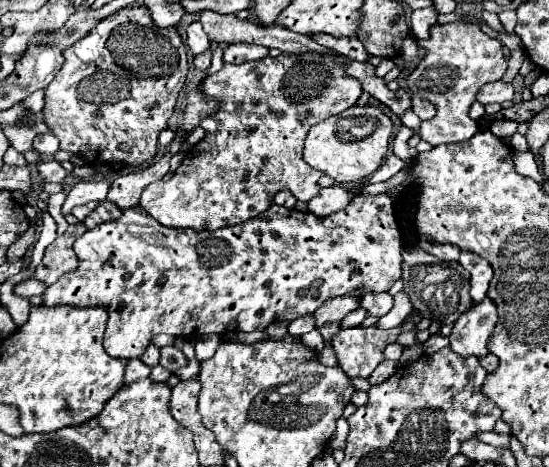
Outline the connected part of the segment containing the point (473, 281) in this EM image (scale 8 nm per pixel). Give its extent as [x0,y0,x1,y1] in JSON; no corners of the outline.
[460,252,492,302]

